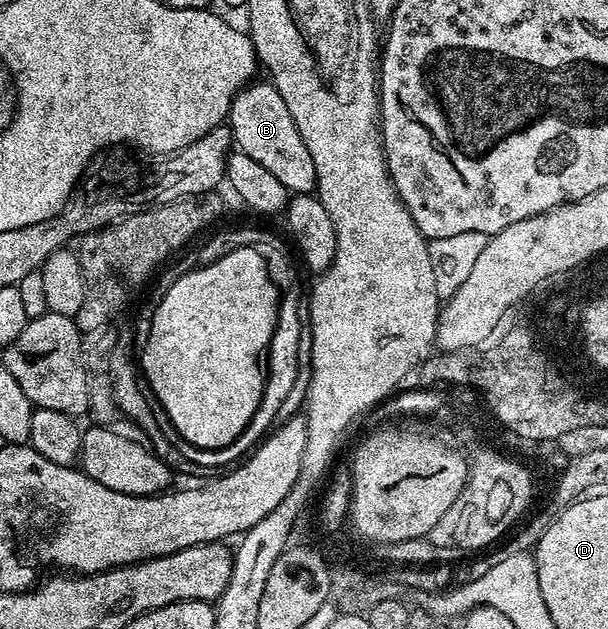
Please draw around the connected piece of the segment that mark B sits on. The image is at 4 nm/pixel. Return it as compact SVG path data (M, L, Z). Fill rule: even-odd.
M254 80L242 86L229 106L227 125L236 149L251 156L255 164L263 164L263 168L267 168L279 184L289 189L290 195L313 194L317 188L317 177L311 152L307 152L303 136L299 136L299 128L295 128L295 120L291 120L291 112L287 112L283 96L279 96L272 81L264 81Z

